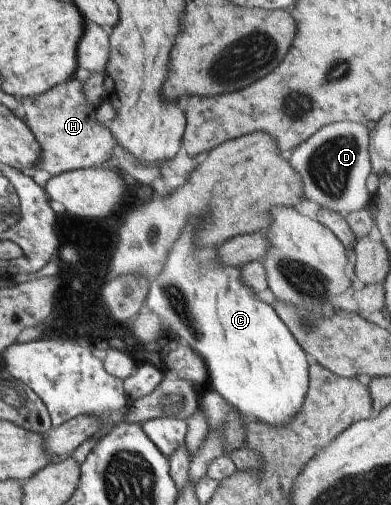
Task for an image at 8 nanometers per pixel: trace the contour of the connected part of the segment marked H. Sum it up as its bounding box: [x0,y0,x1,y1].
[23,75,120,176]

